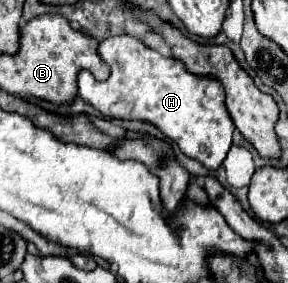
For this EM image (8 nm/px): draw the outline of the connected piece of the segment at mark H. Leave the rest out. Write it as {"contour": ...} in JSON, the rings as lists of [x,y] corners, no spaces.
{"contour":[[[127,34],[111,36],[103,40],[99,44],[99,54],[111,66],[111,76],[105,82],[97,82],[91,72],[83,70],[79,74],[79,96],[85,102],[89,102],[105,118],[141,120],[141,122],[153,124],[167,138],[171,138],[185,156],[201,162],[211,172],[215,172],[223,164],[233,142],[235,124],[225,108],[223,86],[217,80],[203,80],[203,76],[191,76],[191,72],[183,68],[183,62],[173,60],[173,58],[163,58],[159,52],[147,48],[143,42]]]}

